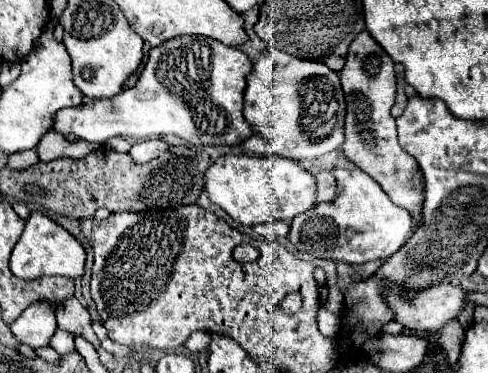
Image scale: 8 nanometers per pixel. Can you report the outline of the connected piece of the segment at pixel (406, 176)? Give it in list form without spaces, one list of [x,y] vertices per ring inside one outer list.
[[[367,31],[359,33],[349,47],[345,67],[339,71],[343,93],[347,99],[347,115],[345,115],[345,141],[343,153],[371,175],[389,199],[411,213],[415,227],[421,225],[421,207],[425,199],[423,187],[423,171],[419,163],[401,149],[397,141],[397,127],[395,119],[391,117],[391,107],[395,103],[395,73],[391,57],[371,39]]]

